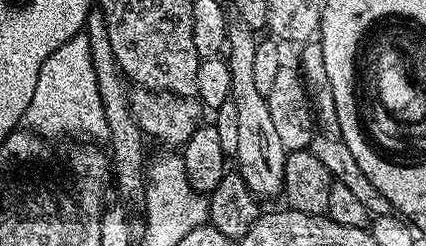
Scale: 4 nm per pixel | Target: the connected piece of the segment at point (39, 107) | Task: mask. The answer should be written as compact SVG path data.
M86 34L69 38L65 46L57 46L57 50L45 58L45 66L41 66L41 74L37 74L37 87L27 107L25 124L30 131L43 138L80 132L87 136L83 138L95 142L108 139L105 106L101 102L101 90L97 88L97 74L93 74L93 54L89 54L89 38Z

